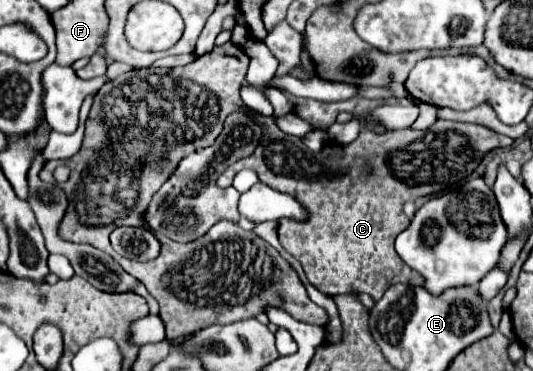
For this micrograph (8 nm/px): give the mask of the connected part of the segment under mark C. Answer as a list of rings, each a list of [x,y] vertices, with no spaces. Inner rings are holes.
[[[437,119],[425,131],[417,129],[387,131],[387,133],[361,131],[359,137],[349,145],[327,141],[321,151],[313,153],[299,137],[283,133],[277,125],[263,125],[263,139],[259,147],[253,151],[253,155],[239,159],[239,163],[235,161],[233,165],[229,165],[229,169],[219,175],[215,185],[231,187],[235,175],[241,169],[249,167],[257,171],[259,179],[265,185],[271,185],[279,191],[299,197],[299,201],[303,201],[303,205],[311,209],[311,217],[305,223],[279,221],[279,241],[293,257],[301,261],[309,283],[317,287],[321,293],[331,297],[341,293],[367,293],[375,301],[379,301],[391,285],[401,283],[399,275],[421,277],[419,273],[413,273],[401,259],[397,261],[397,251],[393,247],[395,237],[409,225],[407,215],[403,215],[403,203],[413,197],[439,193],[443,189],[447,191],[463,183],[467,175],[475,171],[475,167],[481,163],[487,151],[495,147],[509,147],[513,143],[513,139],[505,135],[499,135],[497,143],[497,135],[499,133],[481,125]]]

